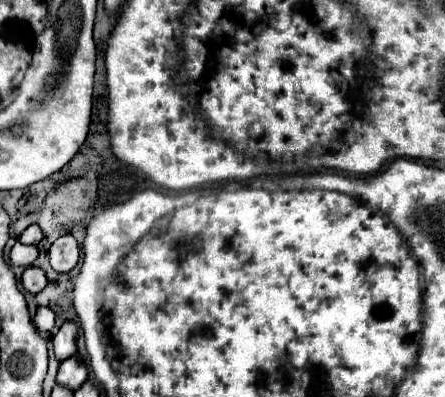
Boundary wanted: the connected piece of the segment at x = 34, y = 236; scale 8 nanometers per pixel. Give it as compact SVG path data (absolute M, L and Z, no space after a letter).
M33 224L33 226L29 226L29 228L21 234L19 242L23 242L23 244L39 244L39 242L41 242L41 238L43 238L41 228L39 228L37 224Z

